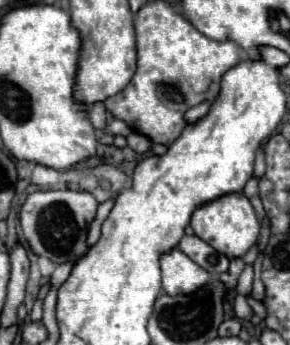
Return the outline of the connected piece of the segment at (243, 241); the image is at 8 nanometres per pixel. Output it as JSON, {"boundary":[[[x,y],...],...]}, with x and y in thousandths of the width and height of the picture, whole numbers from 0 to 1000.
{"boundary":[[[800,557],[779,568],[759,568],[731,586],[697,591],[690,603],[669,609],[655,655],[676,684],[690,684],[703,701],[717,701],[738,725],[786,748],[828,748],[855,730],[862,713],[883,707],[890,678],[897,678],[897,649],[883,638],[876,603],[855,586],[855,574],[834,557]]]}

